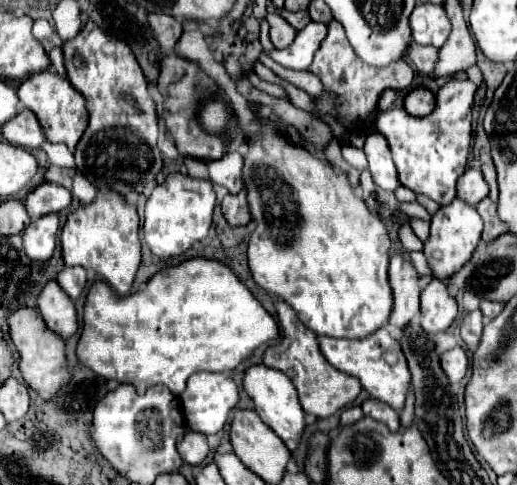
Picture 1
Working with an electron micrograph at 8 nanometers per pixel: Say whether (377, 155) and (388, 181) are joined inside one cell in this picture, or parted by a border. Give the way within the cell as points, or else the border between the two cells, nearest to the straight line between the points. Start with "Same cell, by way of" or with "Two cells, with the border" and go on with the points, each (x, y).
Same cell, by way of (383, 169)

